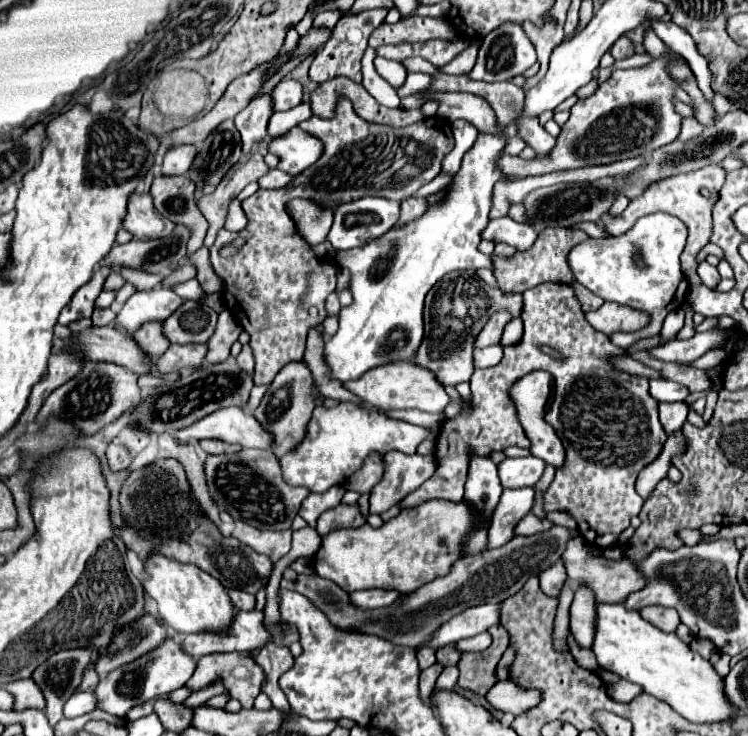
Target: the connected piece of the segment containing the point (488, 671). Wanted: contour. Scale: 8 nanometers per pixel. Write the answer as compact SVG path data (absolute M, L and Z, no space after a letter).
M492 625L488 633L492 635L492 645L484 651L464 651L462 657L474 659L462 659L458 663L460 677L456 685L462 689L470 689L476 695L486 695L488 689L496 683L494 667L498 665L508 645L508 635L502 625Z

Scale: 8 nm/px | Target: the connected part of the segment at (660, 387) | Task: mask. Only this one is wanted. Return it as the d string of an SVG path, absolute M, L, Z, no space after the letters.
M650 381L650 393L656 401L684 401L690 389L674 381Z

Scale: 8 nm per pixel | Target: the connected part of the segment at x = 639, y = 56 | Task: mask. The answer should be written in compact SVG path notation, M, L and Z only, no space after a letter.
M634 53L632 57L624 59L624 61L616 61L614 63L614 69L628 69L628 67L642 67L642 65L648 65L652 59L650 59L650 53Z

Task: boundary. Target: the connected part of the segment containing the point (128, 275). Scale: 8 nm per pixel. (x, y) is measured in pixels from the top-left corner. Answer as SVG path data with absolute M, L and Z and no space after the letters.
M124 269L124 273L120 273L124 277L126 283L134 285L136 291L146 291L152 287L158 287L162 281L162 275L152 275L146 271L134 271L134 269Z

